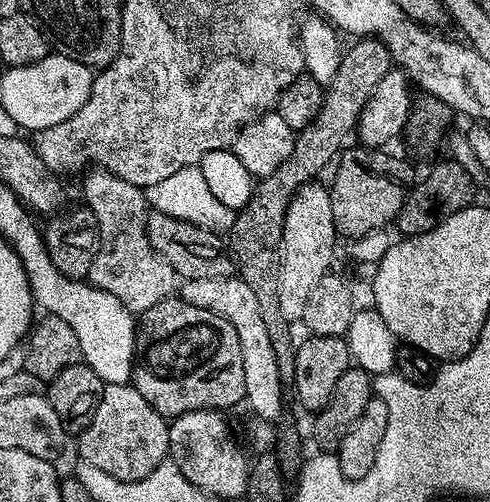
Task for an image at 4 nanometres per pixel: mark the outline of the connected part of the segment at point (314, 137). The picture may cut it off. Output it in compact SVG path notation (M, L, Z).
M360 37L352 48L340 56L340 64L334 77L324 87L324 100L310 125L300 130L294 141L292 155L274 169L274 173L263 176L253 186L249 203L236 211L236 220L232 222L230 232L230 254L239 278L250 285L254 297L258 300L258 309L262 309L262 321L266 321L266 333L274 341L274 357L278 357L278 373L285 385L291 384L294 377L294 339L288 336L290 325L278 309L278 269L280 268L280 242L286 221L286 209L294 193L302 184L311 183L339 156L345 146L344 138L353 134L356 121L362 111L362 105L374 93L378 81L393 70L392 55L386 45L375 37Z

